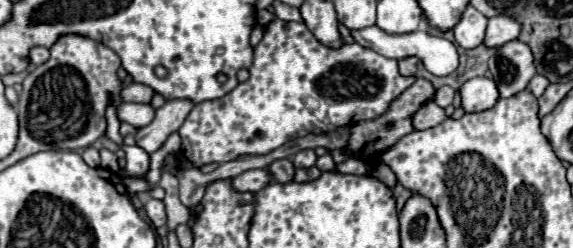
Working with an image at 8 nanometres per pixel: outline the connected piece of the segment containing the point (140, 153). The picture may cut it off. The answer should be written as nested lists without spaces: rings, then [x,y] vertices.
[[[138,145],[132,147],[124,147],[126,151],[126,167],[124,167],[124,175],[128,179],[144,179],[144,175],[150,169],[150,155],[144,153],[144,149],[140,149]]]

